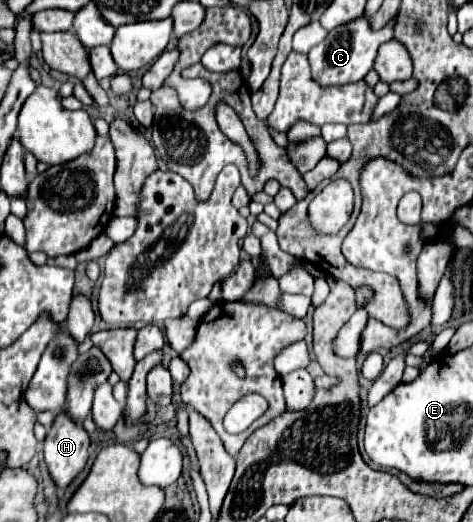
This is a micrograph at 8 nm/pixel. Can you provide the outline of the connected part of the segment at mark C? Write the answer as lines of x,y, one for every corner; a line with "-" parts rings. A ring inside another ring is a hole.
362,17
362,19
356,19
354,23
332,29
328,33
328,37
318,47
314,47
308,55
312,79
322,87
334,87
334,85
362,81
366,77
366,73
374,67
378,47
392,39
392,25
394,25
394,21
386,29
372,31
368,27
368,21

